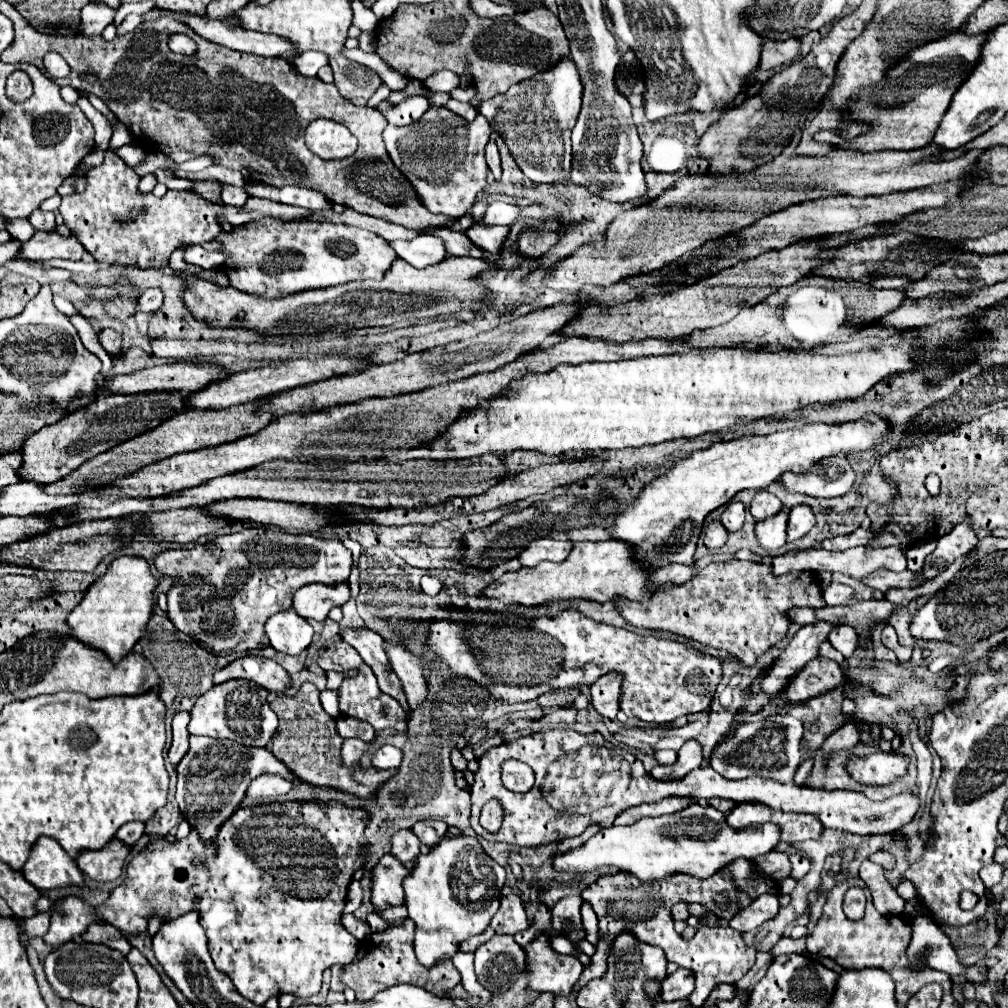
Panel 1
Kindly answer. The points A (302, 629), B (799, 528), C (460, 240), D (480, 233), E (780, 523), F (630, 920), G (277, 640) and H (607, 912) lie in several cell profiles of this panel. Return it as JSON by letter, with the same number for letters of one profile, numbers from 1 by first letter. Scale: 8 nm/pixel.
{"A":1,"B":2,"C":3,"D":4,"E":5,"F":6,"G":1,"H":6}

